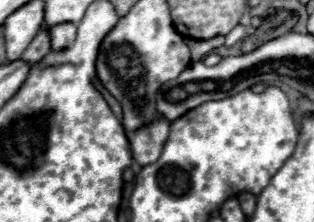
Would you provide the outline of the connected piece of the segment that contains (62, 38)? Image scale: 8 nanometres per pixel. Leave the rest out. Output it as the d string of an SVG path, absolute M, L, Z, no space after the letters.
M56 24L56 28L50 28L50 42L52 50L64 50L70 48L76 40L76 26L74 24Z

